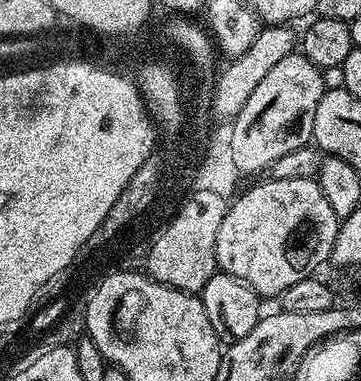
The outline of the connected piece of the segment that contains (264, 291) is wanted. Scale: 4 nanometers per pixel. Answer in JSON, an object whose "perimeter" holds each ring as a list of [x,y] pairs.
{"perimeter":[[[267,178],[265,182],[248,188],[227,206],[224,221],[220,221],[220,233],[216,233],[216,261],[219,272],[242,279],[260,297],[281,297],[288,285],[311,278],[317,272],[314,270],[329,260],[340,220],[332,205],[328,205],[328,197],[324,197],[317,178]]]}

